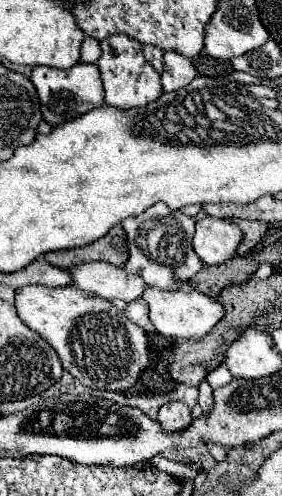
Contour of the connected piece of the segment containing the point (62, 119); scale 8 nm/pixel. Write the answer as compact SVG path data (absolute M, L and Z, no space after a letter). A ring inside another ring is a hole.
M76 63L70 69L34 67L34 71L30 75L30 81L34 83L34 87L38 91L44 121L48 121L50 125L66 123L70 119L76 119L76 117L84 115L90 109L96 109L96 107L104 105L104 87L102 87L102 79L100 79L100 73L98 73L96 65Z

